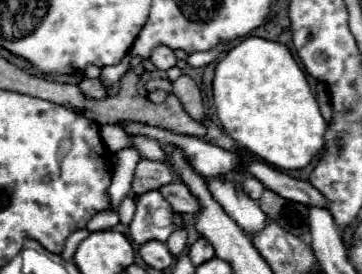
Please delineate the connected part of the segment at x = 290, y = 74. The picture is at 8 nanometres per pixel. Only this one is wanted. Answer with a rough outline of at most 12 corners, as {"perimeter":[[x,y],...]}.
{"perimeter":[[247,36],[215,68],[223,130],[305,168],[327,122],[289,48]]}

